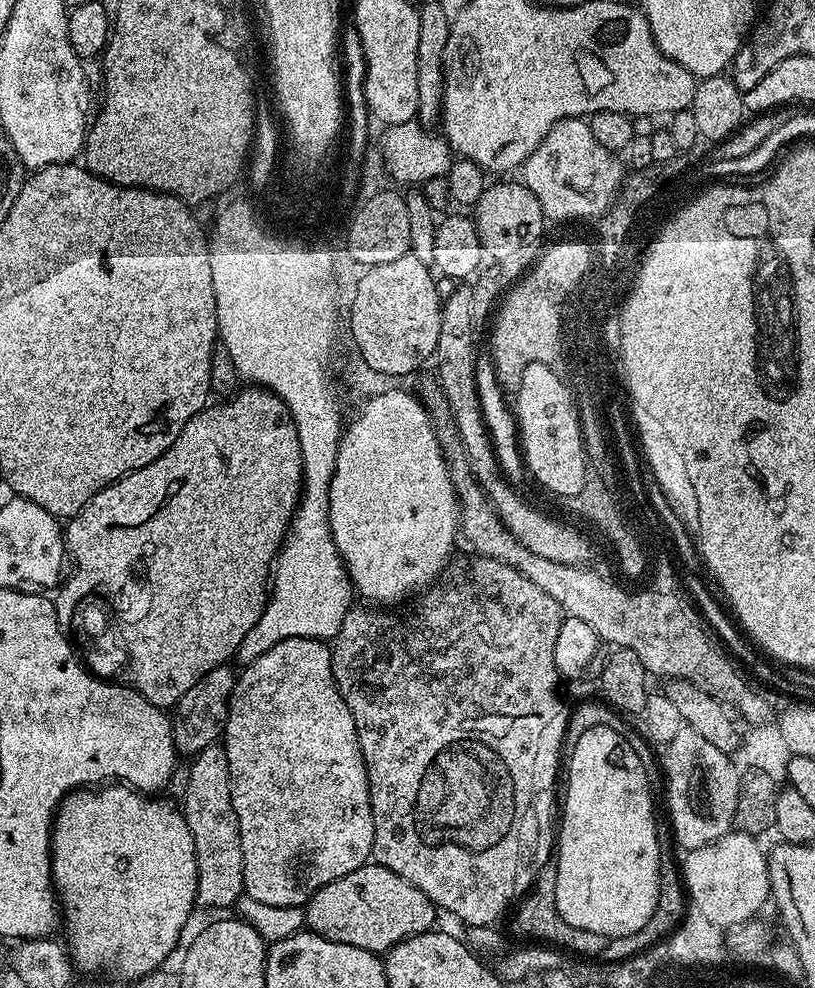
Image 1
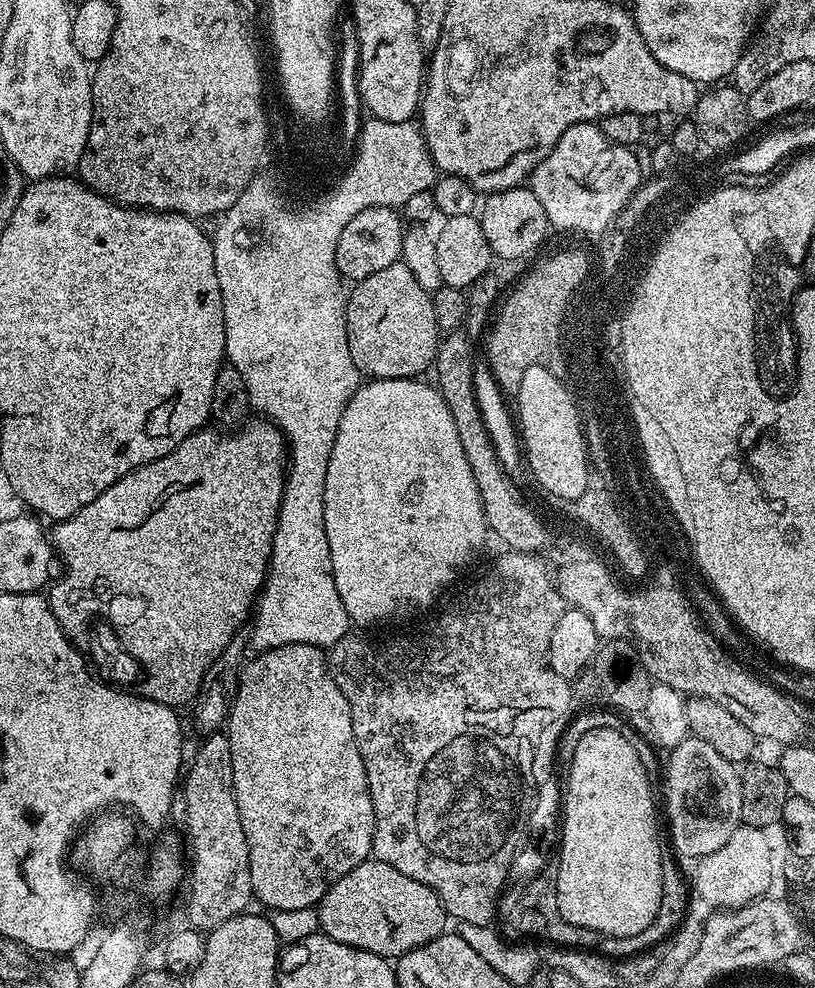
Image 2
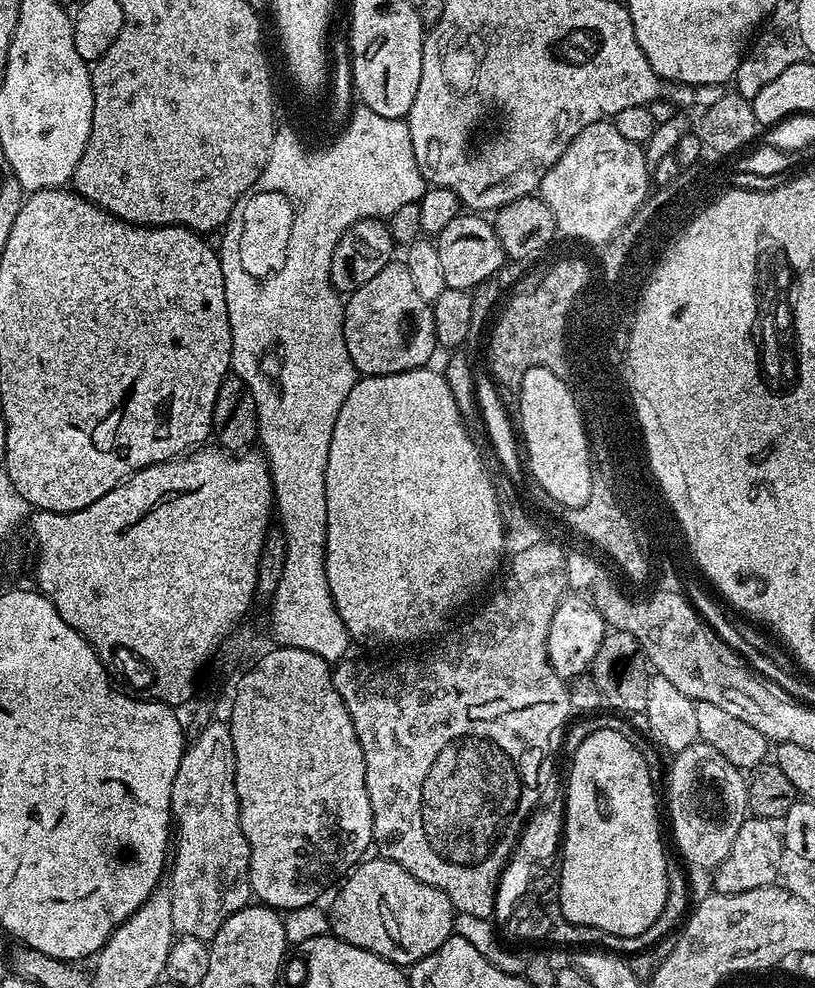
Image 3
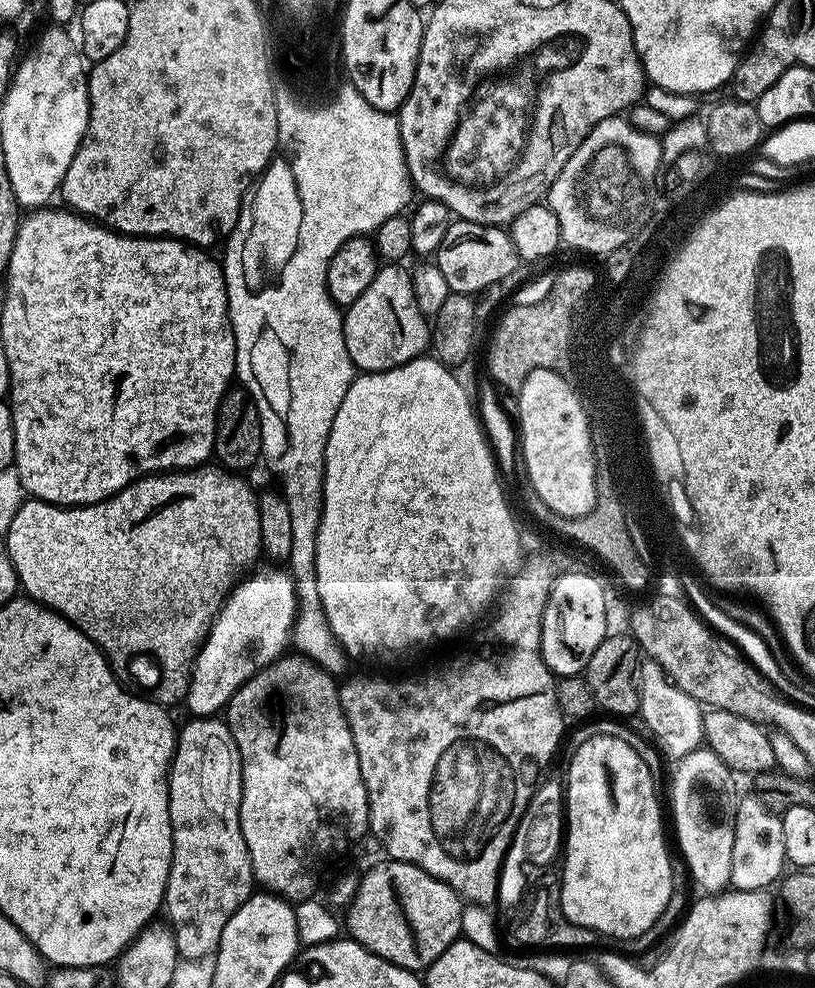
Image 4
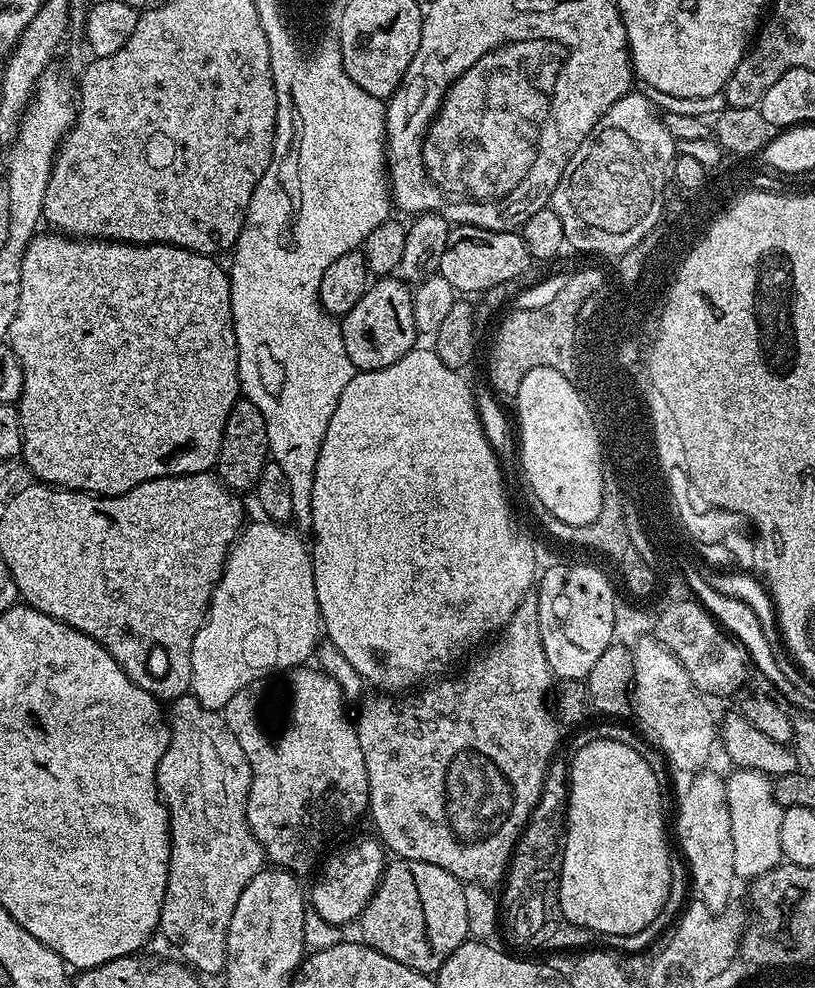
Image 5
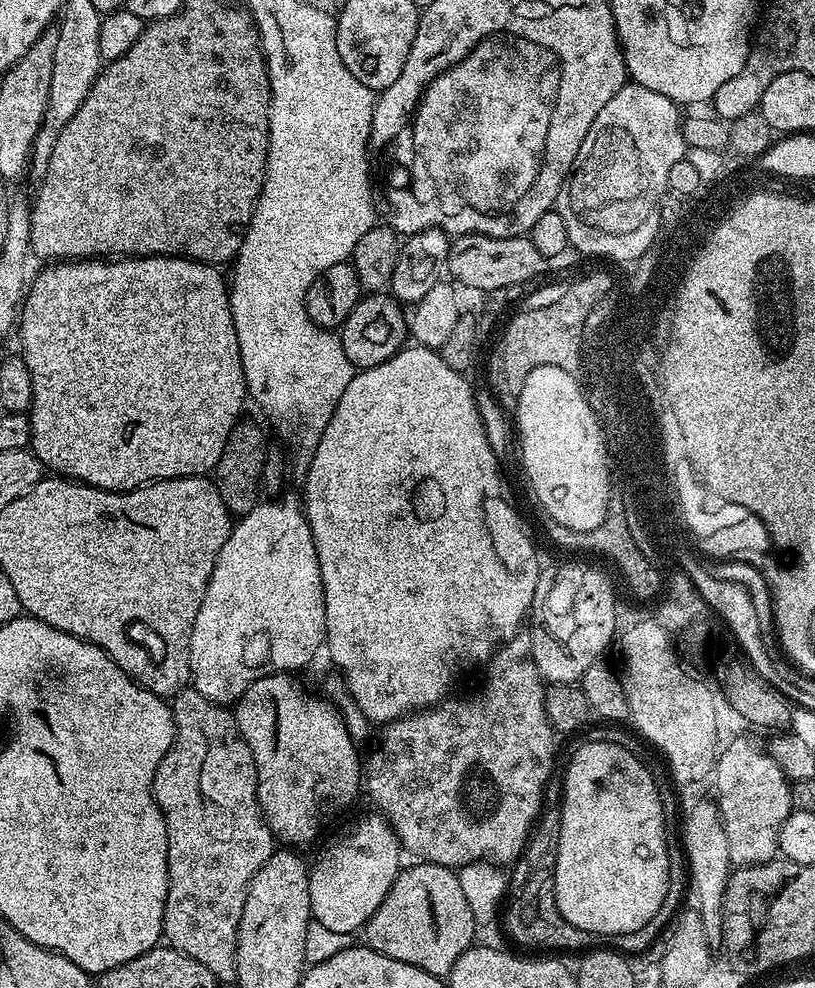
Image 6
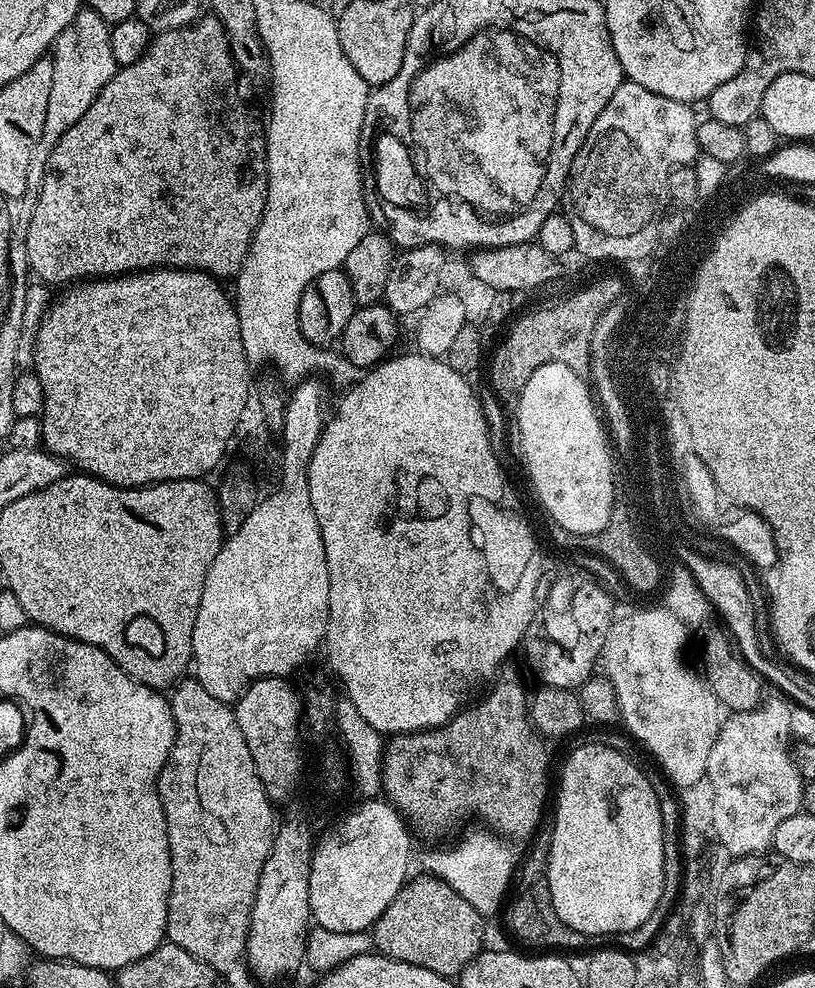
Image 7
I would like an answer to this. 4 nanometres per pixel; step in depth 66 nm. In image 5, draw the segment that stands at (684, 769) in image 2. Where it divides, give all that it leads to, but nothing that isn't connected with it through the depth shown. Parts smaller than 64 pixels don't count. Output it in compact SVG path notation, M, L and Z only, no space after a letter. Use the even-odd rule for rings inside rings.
M701 770L691 777L688 789L680 800L680 813L676 816L676 836L680 839L680 848L684 851L686 867L690 873L690 884L695 895L710 911L718 913L728 907L733 899L732 887L738 884L734 874L734 838L730 834L730 806L726 794L726 780L716 772Z

